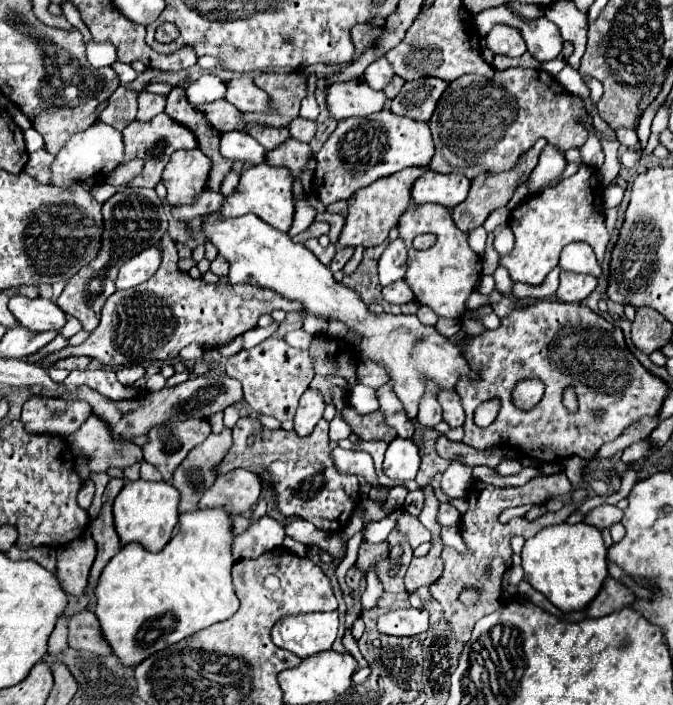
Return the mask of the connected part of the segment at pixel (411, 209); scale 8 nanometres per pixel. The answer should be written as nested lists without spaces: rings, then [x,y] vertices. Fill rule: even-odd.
[[[414,202],[400,216],[398,230],[408,248],[408,272],[404,276],[404,282],[412,288],[416,300],[430,306],[438,316],[460,318],[460,314],[466,310],[466,300],[470,298],[472,290],[476,290],[482,271],[480,256],[468,246],[468,234],[456,228],[452,212],[448,208],[440,204]],[[426,232],[434,232],[438,236],[438,242],[428,250],[416,250],[412,246],[412,238]]]

